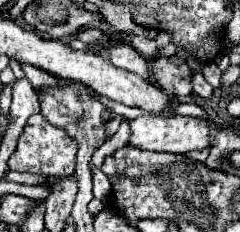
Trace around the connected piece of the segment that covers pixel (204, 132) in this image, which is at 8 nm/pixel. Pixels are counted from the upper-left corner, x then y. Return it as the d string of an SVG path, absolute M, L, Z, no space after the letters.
M138 116L130 120L130 146L152 152L186 154L190 150L204 150L210 144L210 128L202 118L192 116Z

